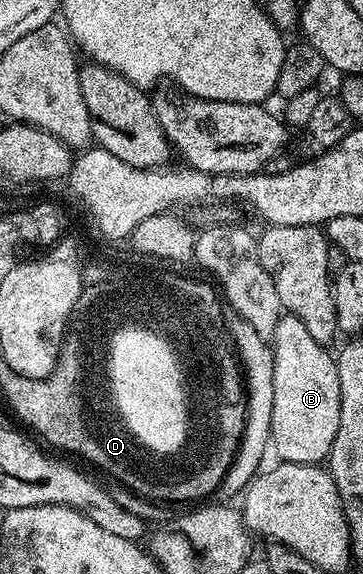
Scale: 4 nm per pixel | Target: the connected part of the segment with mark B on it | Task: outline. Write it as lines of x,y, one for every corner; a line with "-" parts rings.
282,315
271,338
275,396
272,403
271,448
286,464
328,461
331,442
339,430
339,374
334,353
315,342
299,318

